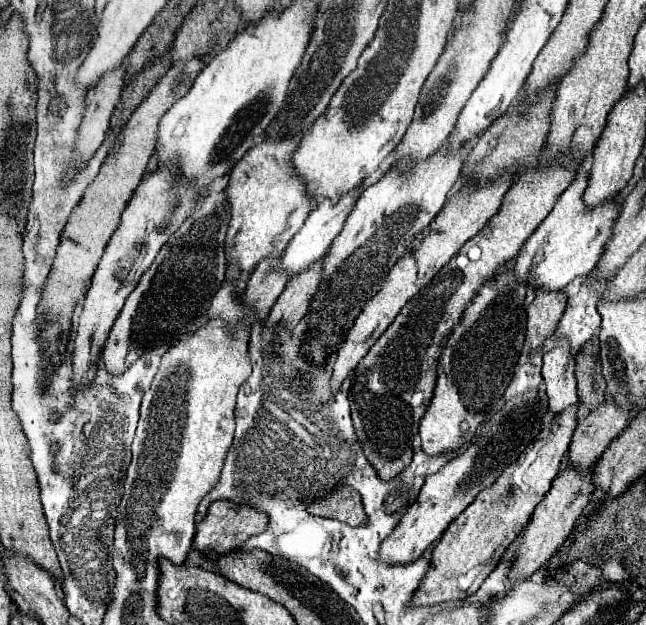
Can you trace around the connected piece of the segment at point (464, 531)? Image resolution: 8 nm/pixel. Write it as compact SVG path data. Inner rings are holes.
M564 410L558 418L554 418L550 428L544 430L490 488L482 490L482 494L478 494L478 498L454 522L450 522L446 532L432 548L430 568L412 596L412 606L434 606L442 602L466 600L480 588L488 574L498 566L508 546L526 528L536 506L552 488L552 480L560 472L576 426L576 412L578 410Z

